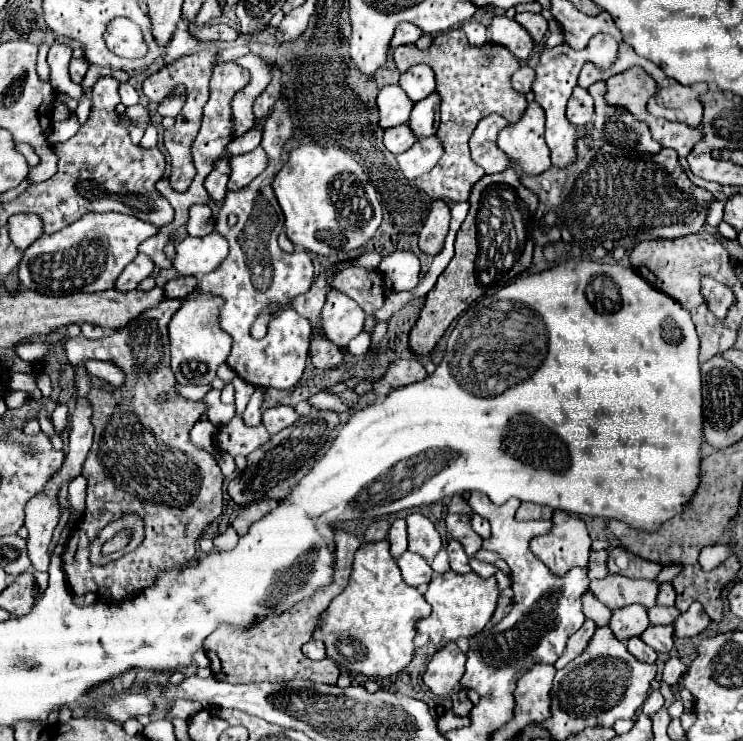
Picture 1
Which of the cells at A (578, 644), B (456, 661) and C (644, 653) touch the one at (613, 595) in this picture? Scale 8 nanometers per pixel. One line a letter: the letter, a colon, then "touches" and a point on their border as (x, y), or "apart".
A: apart
B: apart
C: apart

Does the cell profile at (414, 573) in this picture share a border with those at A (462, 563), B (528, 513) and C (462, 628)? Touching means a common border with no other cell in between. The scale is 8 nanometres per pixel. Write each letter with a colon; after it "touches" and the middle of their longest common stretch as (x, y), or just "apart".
A: apart
B: apart
C: touches (430, 581)

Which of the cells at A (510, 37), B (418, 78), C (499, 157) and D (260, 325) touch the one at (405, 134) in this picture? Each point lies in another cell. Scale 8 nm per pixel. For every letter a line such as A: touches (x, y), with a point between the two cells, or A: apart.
A: apart
B: apart
C: apart
D: apart

